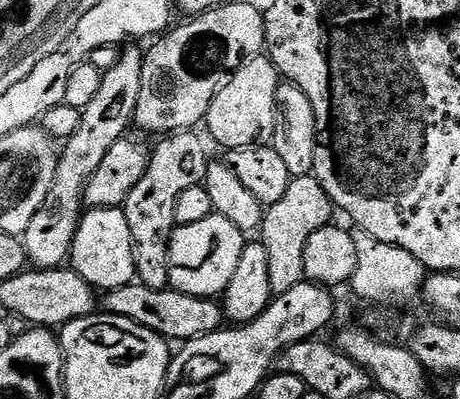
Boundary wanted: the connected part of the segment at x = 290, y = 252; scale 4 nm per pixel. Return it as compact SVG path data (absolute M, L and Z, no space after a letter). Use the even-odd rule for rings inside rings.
M316 176L294 177L286 195L278 203L267 206L264 211L264 222L259 227L259 240L266 247L266 259L270 259L270 287L273 294L290 291L299 281L305 280L306 243L310 235L333 220L334 206L330 195L318 183Z

